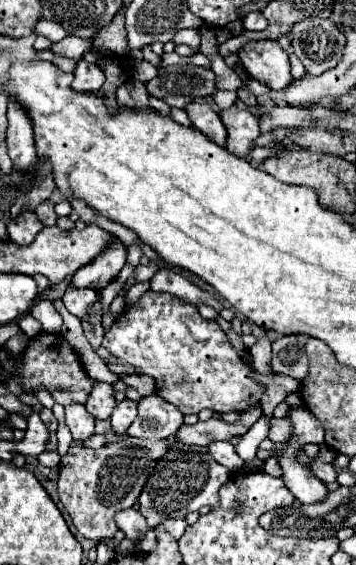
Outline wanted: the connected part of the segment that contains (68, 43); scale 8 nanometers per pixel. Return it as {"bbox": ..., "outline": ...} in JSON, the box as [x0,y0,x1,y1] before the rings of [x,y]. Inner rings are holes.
{"bbox":[49,35,93,61],"outline":[[[69,35],[63,41],[53,43],[49,49],[53,53],[57,53],[57,55],[63,55],[63,57],[69,57],[73,61],[79,61],[83,57],[83,53],[91,51],[91,47],[93,47],[93,41],[87,41],[87,39],[79,39],[79,37]]]}

